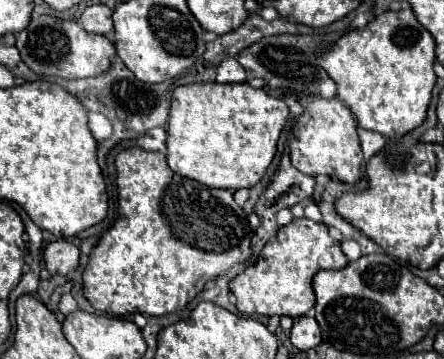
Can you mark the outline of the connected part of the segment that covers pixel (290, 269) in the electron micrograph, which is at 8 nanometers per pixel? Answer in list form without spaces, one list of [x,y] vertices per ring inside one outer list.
[[[292,219],[280,227],[274,241],[268,241],[254,265],[238,273],[230,283],[230,291],[236,297],[236,309],[242,315],[288,315],[292,319],[306,315],[314,307],[312,277],[320,269],[344,269],[348,259],[344,257],[340,243],[330,237],[324,223],[310,219]]]

